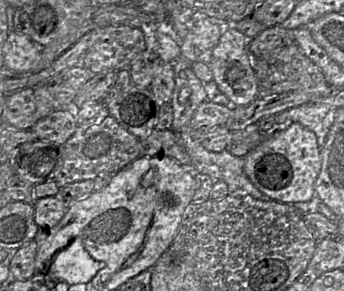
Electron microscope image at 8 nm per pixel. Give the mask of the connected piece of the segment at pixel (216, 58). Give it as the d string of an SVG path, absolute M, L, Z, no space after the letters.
M233 27L226 28L220 37L219 43L213 49L212 60L209 63L213 80L231 101L232 107L247 106L259 97L258 81L253 68L253 57L248 49L249 40L237 29Z

